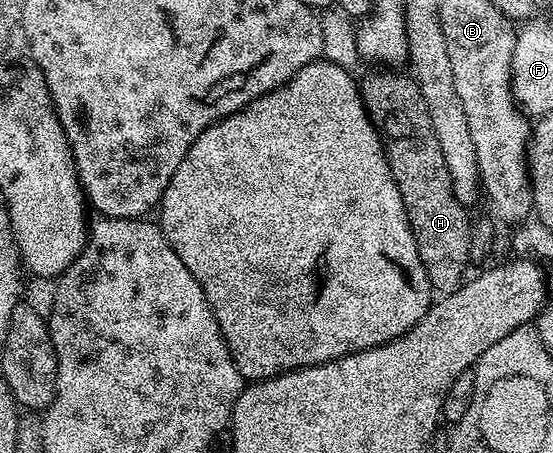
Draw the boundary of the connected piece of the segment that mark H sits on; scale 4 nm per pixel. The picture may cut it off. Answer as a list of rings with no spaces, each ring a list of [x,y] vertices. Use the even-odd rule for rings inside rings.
[[[374,69],[360,83],[362,103],[371,119],[391,119],[398,136],[385,144],[386,160],[392,169],[396,189],[400,189],[400,201],[404,201],[404,213],[424,265],[431,288],[439,296],[450,295],[462,286],[467,278],[466,267],[471,266],[469,245],[472,219],[467,208],[456,201],[452,193],[452,177],[444,165],[444,155],[430,128],[426,106],[417,83],[409,74],[401,75],[398,69]]]

